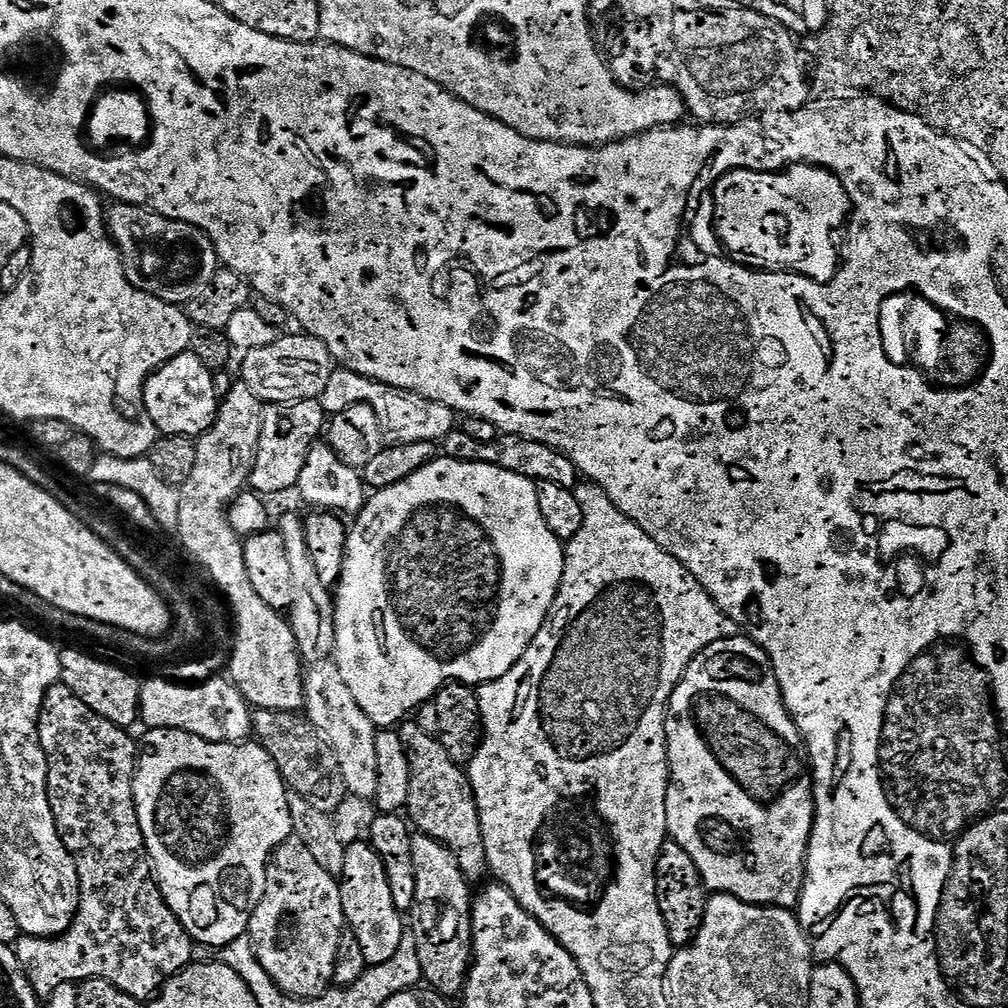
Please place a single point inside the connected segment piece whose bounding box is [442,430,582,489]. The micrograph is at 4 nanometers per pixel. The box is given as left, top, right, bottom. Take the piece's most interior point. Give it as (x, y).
(535, 461)

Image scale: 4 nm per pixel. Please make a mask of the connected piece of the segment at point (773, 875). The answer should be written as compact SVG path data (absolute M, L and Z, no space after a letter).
M744 634L729 636L726 640L719 640L718 642L714 642L710 646L703 648L690 662L690 666L684 671L684 676L678 682L678 686L672 691L672 696L668 700L668 715L664 718L664 733L666 734L666 742L668 743L668 771L670 773L668 793L666 794L666 822L668 823L668 835L671 839L678 842L678 846L682 846L682 850L686 850L686 854L690 854L690 858L694 858L694 866L698 866L698 874L704 879L705 889L712 894L733 896L747 904L763 904L773 908L795 909L800 903L800 892L804 888L804 877L806 875L806 865L808 862L808 839L812 837L812 821L816 819L814 781L810 775L809 765L802 755L800 731L796 729L796 724L792 721L792 716L789 714L787 706L784 705L784 695L781 694L780 684L776 680L775 674L772 673L772 663L768 661L767 654Z

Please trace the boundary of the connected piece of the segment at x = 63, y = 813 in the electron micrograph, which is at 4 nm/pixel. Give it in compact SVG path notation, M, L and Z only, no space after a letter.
M63 683L52 684L40 707L40 749L48 760L48 801L54 814L56 832L76 864L80 883L80 905L76 918L60 936L21 935L14 951L21 970L32 983L37 997L47 998L59 983L76 984L86 980L105 980L130 998L148 1002L159 993L171 976L193 963L192 935L168 908L154 879L152 861L144 847L144 835L134 802L134 778L138 744L114 722L83 704Z

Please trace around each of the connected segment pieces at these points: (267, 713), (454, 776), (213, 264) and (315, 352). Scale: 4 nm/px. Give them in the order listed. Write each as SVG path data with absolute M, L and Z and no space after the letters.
M261 708L252 717L252 731L260 747L268 751L278 766L281 778L291 791L301 796L314 782L318 782L322 790L340 790L343 796L349 795L342 770L338 766L338 758L307 715Z
M414 722L399 725L400 740L410 762L410 794L406 816L416 824L423 835L434 838L447 846L454 854L462 874L475 882L483 872L489 871L484 839L480 829L480 815L476 809L476 799L468 773L446 754L439 739L433 733L423 732Z
M119 202L107 209L106 223L108 235L120 251L128 281L162 302L187 306L190 298L198 298L198 294L210 286L210 278L214 278L218 271L214 242L201 228L192 224L166 218L143 204Z
M281 335L270 346L243 353L239 379L264 404L293 404L299 400L314 400L326 390L330 374L334 370L334 361L330 350L317 336Z

